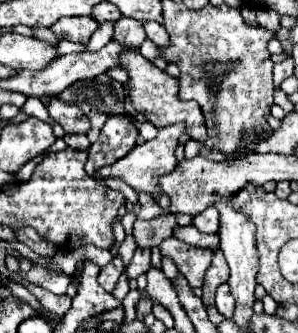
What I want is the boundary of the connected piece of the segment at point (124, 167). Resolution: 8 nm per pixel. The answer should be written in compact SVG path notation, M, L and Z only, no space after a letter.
M172 124L172 126L166 126L166 128L160 128L158 130L158 136L152 138L152 140L146 140L144 144L140 146L134 146L122 160L118 160L114 166L104 166L102 170L98 170L96 174L92 174L94 180L108 180L108 178L118 178L122 180L124 184L128 184L130 188L134 188L138 194L144 192L148 196L152 196L156 200L156 204L160 208L166 208L170 204L168 196L158 196L158 178L162 174L168 174L174 170L174 166L178 164L176 158L174 158L174 150L178 146L178 138L184 134L184 124Z

